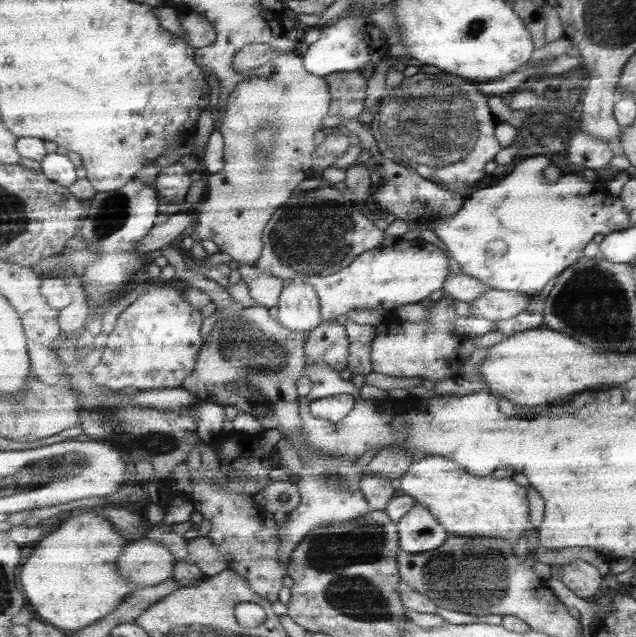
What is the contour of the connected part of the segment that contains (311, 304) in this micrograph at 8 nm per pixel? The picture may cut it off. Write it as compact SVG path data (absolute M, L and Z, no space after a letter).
M307 280L287 282L275 314L285 328L307 334L311 330L317 330L325 320L321 316L323 312L317 288L311 286Z

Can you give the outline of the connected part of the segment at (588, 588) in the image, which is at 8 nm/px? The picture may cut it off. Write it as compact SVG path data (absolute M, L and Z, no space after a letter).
M573 560L563 566L561 582L581 600L595 600L599 596L599 586L605 574L585 560Z

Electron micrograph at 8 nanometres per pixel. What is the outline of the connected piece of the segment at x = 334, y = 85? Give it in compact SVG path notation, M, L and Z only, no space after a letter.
M337 72L327 76L327 82L333 94L333 110L329 112L329 118L341 116L345 120L359 120L367 98L367 78L361 72Z

